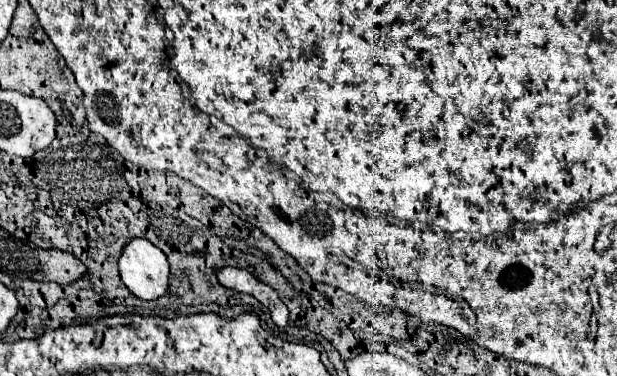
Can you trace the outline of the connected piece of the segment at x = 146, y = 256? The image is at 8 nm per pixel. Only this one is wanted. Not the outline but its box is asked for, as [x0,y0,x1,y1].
[119,238,169,300]

